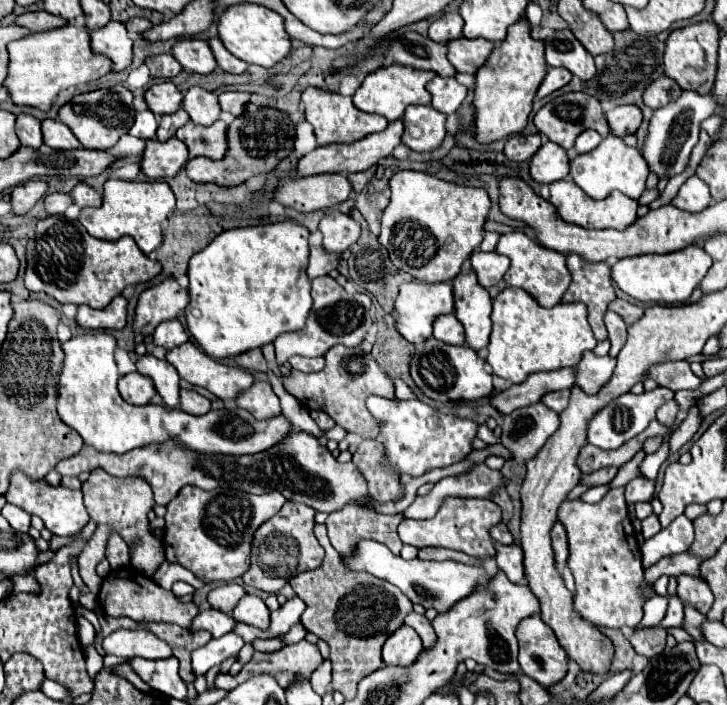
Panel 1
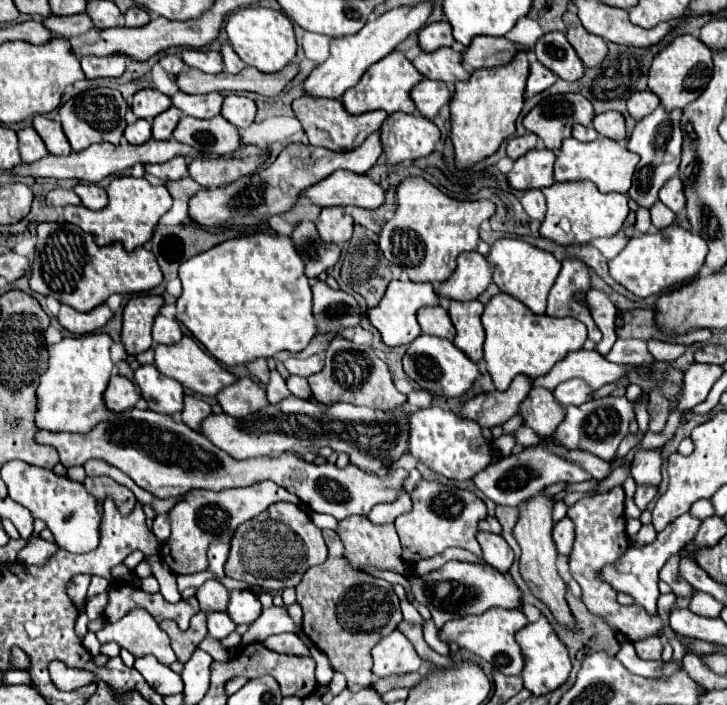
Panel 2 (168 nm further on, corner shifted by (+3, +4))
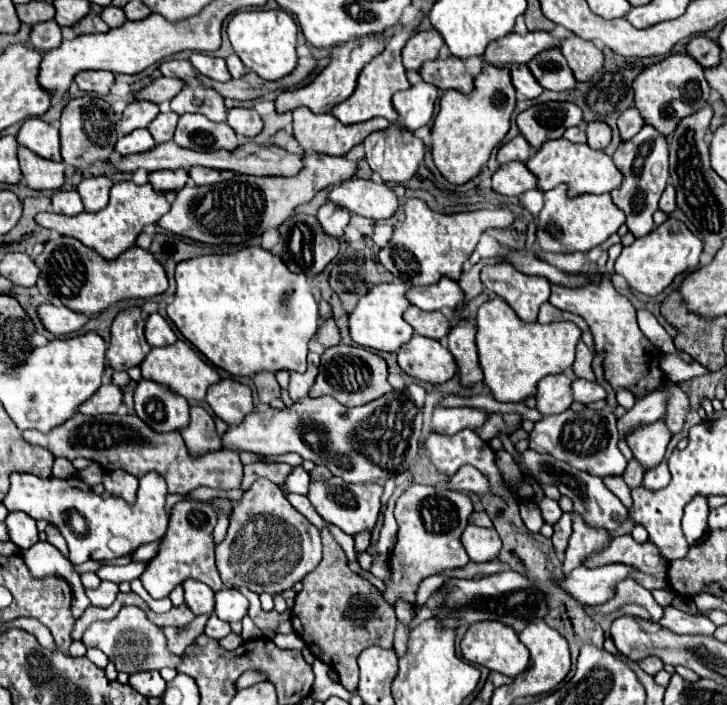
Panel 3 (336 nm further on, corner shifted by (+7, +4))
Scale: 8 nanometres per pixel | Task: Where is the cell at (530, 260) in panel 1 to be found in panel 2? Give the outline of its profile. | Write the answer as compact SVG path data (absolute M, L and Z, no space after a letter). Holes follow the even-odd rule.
M499 238L489 252L489 262L495 264L493 282L499 286L501 292L507 292L521 300L527 308L531 308L535 314L543 314L547 308L547 296L551 286L555 284L555 278L561 270L561 262L545 250L539 250L531 244L527 244L521 238Z

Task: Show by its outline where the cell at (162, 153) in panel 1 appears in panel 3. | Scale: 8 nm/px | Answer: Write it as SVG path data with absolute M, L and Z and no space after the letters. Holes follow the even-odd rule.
M179 168L179 170L165 170L165 172L151 172L149 174L149 182L157 192L171 192L171 190L179 190L181 186L185 186L189 180L187 170Z

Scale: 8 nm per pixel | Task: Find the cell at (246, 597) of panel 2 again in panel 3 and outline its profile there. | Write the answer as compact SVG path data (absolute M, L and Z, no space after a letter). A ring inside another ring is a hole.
M219 590L215 592L215 614L225 622L237 622L247 616L249 600L239 590Z

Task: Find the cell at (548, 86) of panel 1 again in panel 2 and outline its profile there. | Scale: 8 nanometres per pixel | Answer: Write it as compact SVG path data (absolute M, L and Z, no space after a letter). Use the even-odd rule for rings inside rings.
M533 60L531 62L531 72L529 72L529 80L527 80L527 90L525 90L525 96L527 98L533 98L535 94L547 90L549 86L553 86L559 78L549 70L545 68L541 62Z

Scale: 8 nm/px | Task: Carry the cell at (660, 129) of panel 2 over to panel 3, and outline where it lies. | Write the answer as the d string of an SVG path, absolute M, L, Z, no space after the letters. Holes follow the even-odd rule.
M647 124L641 128L633 140L621 142L617 152L613 154L613 162L623 174L623 182L619 188L611 192L613 204L625 212L627 228L635 238L647 236L653 230L653 214L657 212L657 202L661 192L669 180L669 154L667 154L667 140Z

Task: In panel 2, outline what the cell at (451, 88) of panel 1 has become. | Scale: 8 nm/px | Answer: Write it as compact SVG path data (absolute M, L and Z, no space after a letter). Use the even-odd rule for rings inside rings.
M423 78L411 90L411 98L413 98L419 114L423 114L425 118L435 118L443 106L449 106L451 90L447 88L445 82Z

